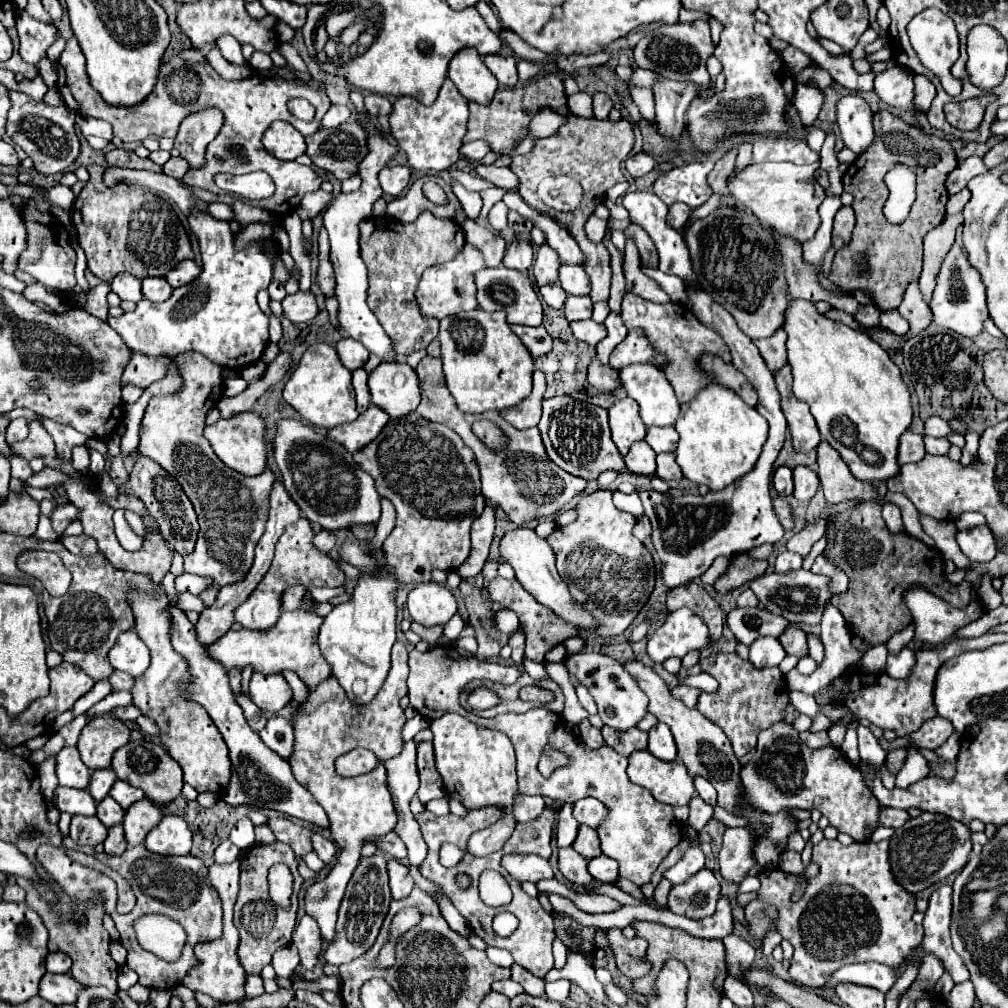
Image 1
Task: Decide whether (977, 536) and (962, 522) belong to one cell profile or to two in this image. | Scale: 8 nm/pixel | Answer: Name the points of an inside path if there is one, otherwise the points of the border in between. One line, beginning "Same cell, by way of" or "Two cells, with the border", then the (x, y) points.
Two cells, with the border (957, 530), (971, 529), (972, 527), (977, 527), (978, 525), (986, 524)

